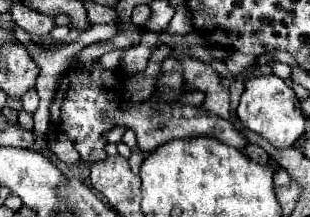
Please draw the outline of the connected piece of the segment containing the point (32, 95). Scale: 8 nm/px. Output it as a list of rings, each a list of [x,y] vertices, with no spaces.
[[[30,88],[30,90],[22,96],[22,106],[24,106],[24,110],[30,112],[30,114],[36,112],[36,108],[38,108],[38,94],[36,94],[34,88]]]

